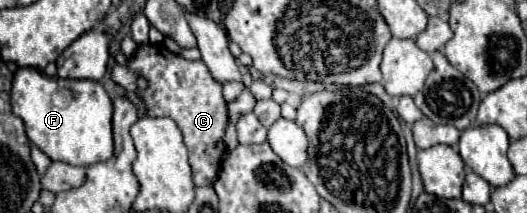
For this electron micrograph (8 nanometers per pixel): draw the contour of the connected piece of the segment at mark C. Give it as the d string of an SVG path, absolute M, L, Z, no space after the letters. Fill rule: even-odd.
M147 44L137 48L135 56L129 62L129 68L119 64L113 68L113 80L127 90L135 90L145 100L149 116L169 116L177 122L189 152L189 164L193 168L195 186L213 184L219 172L219 156L225 152L223 134L229 116L221 84L213 80L207 66L201 60L185 60L183 56L173 54L161 44ZM137 74L145 76L149 82L149 88L145 92L137 90L135 86Z

